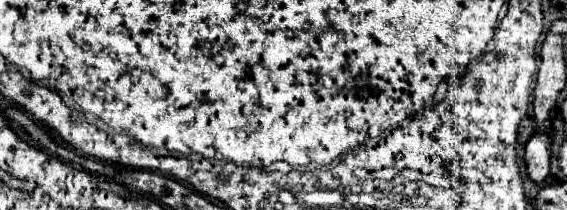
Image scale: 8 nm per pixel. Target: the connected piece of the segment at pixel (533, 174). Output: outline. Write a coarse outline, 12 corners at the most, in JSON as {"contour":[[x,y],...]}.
{"contour":[[551,133],[525,145],[527,177],[541,183],[551,167]]}

